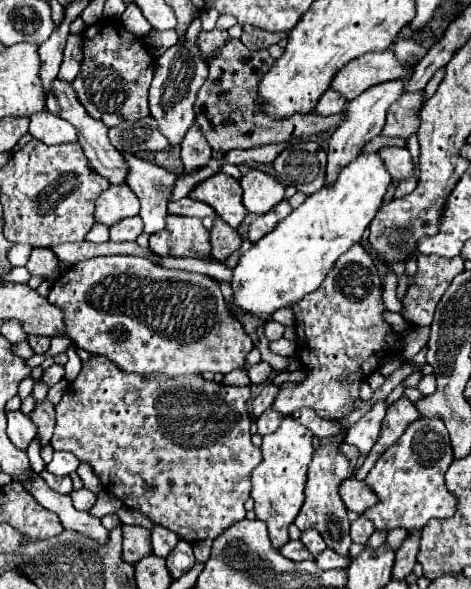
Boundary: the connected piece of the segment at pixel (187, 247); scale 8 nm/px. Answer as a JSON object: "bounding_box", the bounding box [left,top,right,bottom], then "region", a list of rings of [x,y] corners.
{"bounding_box":[150,215,212,261],"region":[[[166,215],[166,229],[150,235],[150,251],[156,255],[212,261],[210,249],[210,233],[204,229],[202,221],[194,217]]]}

